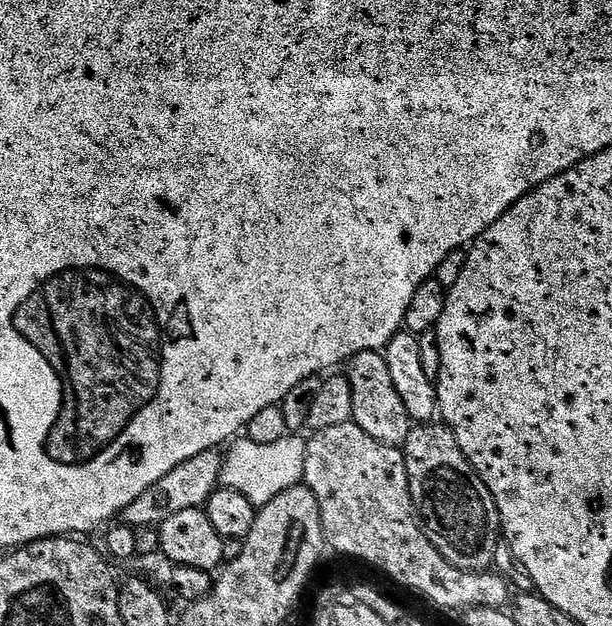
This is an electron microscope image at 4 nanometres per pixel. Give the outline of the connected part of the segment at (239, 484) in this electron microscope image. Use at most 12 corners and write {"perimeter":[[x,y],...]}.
{"perimeter":[[235,440],[221,488],[256,507],[303,484],[306,443]]}

